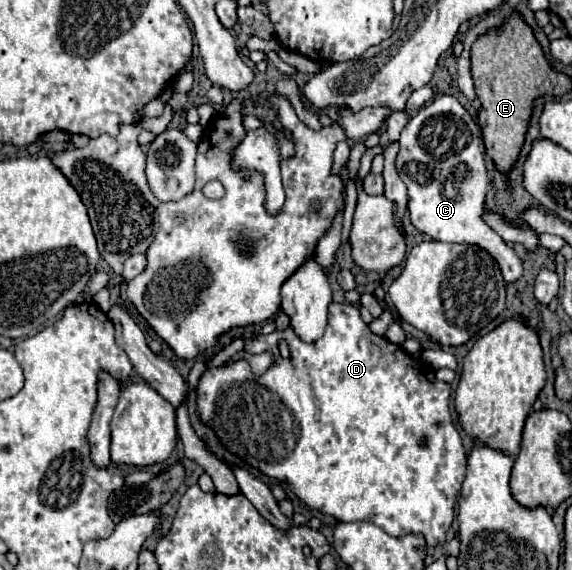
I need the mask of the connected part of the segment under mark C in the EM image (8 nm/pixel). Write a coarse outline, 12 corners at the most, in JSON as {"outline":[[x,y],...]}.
{"outline":[[456,97],[408,121],[396,167],[412,225],[520,257],[482,219],[482,131]]}

